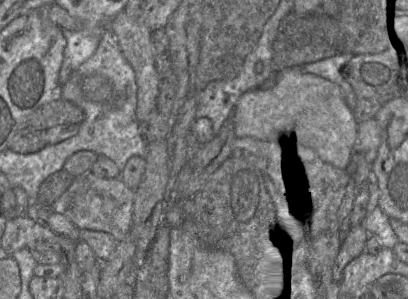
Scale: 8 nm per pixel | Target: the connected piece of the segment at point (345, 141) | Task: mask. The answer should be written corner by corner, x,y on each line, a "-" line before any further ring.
285,68
274,76
275,84
270,89
253,89
238,99
230,117
236,138
251,137
275,144
301,145
333,166
346,169
357,139
358,122
340,88
322,77
302,72
301,68

